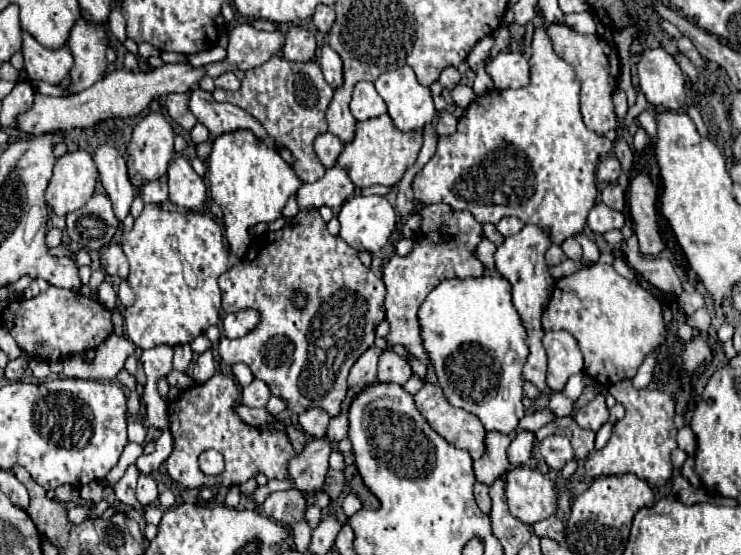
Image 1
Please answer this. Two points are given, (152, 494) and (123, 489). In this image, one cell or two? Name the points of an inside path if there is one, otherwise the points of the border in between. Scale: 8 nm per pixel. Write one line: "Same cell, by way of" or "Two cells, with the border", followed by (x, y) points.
Two cells, with the border (141, 473), (137, 481), (135, 493), (138, 502), (140, 503), (140, 506), (144, 508)

